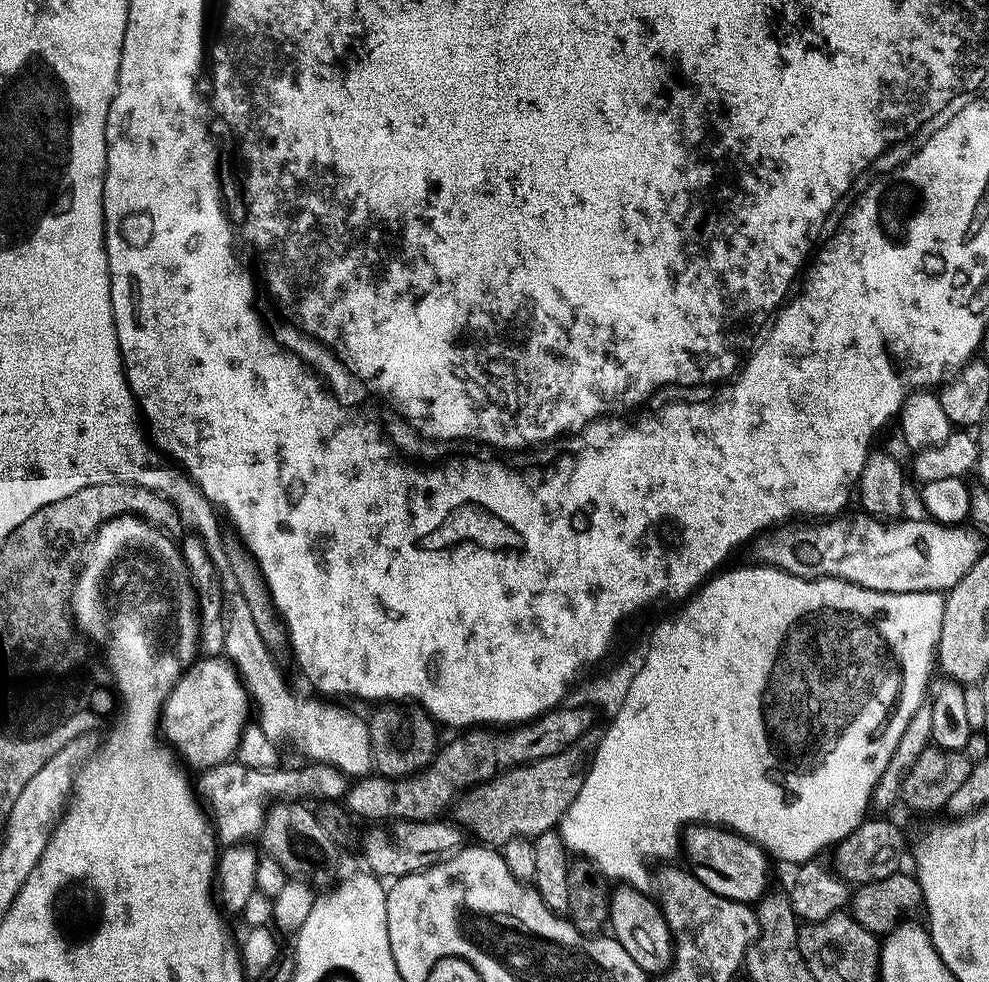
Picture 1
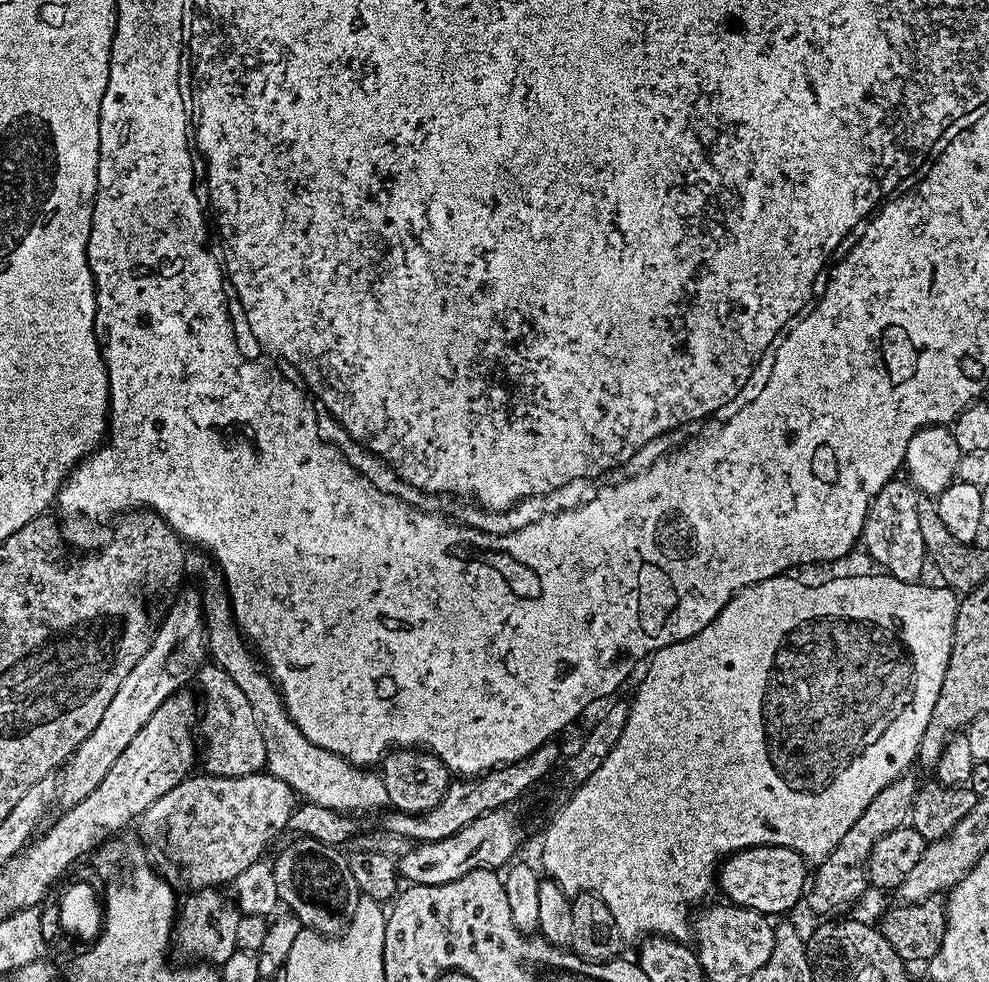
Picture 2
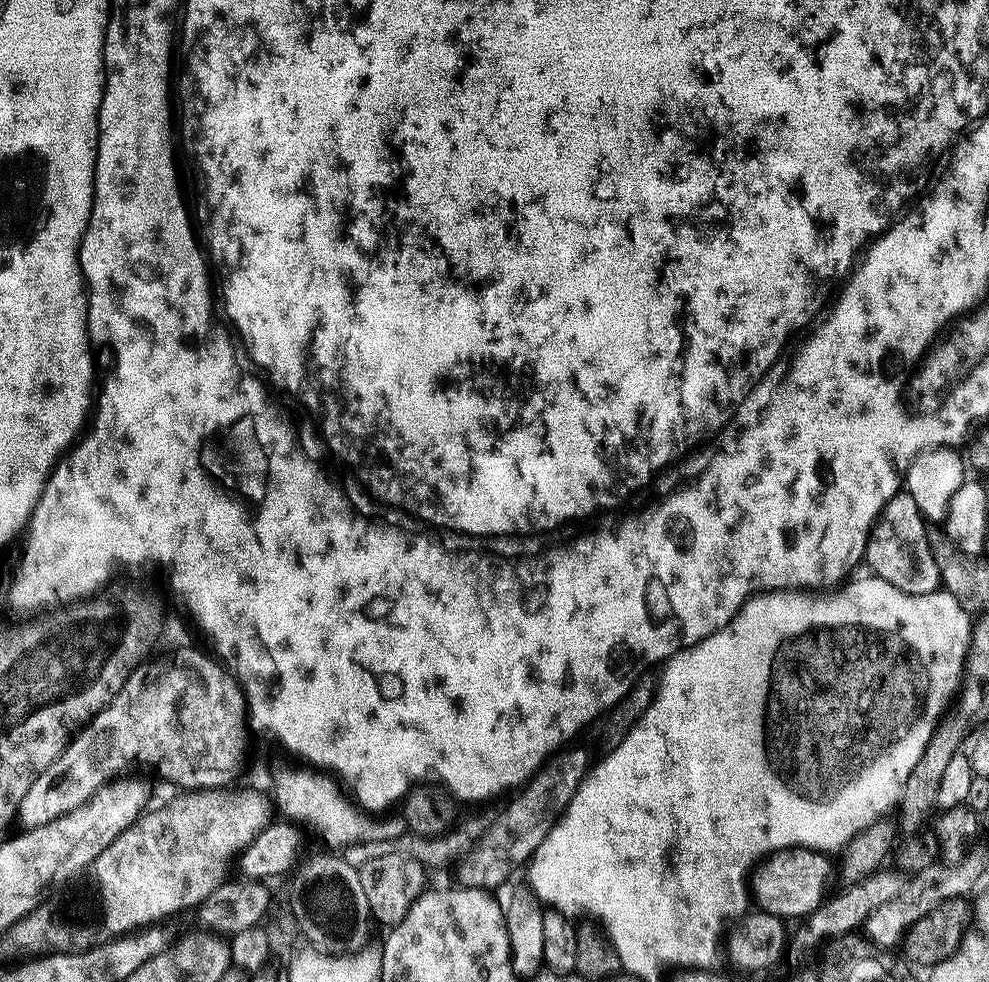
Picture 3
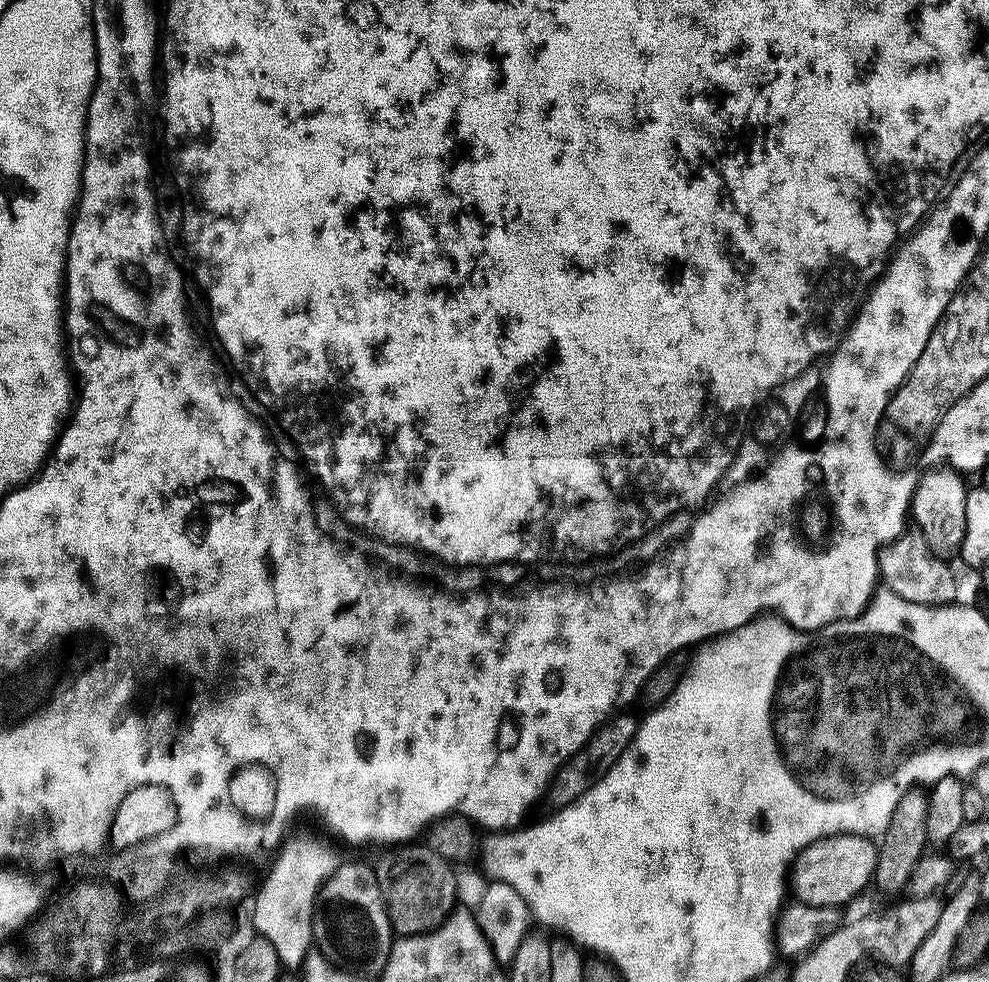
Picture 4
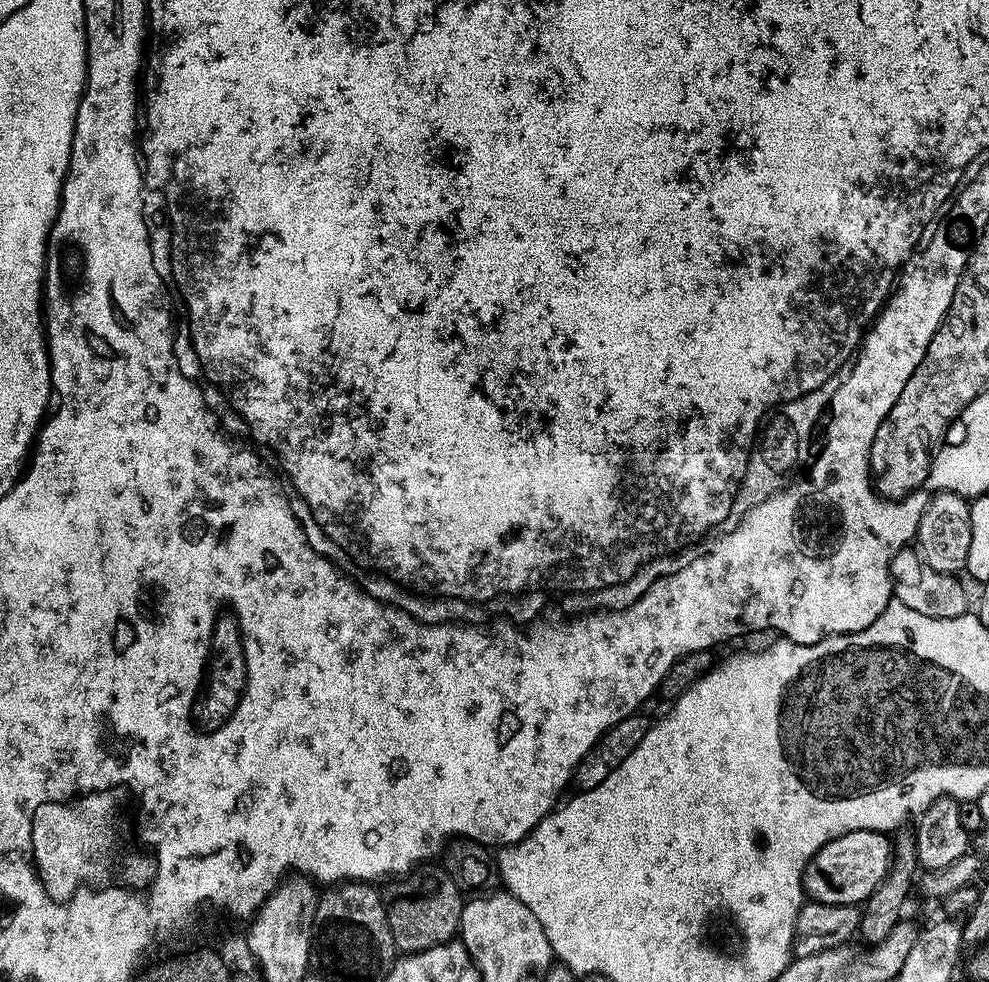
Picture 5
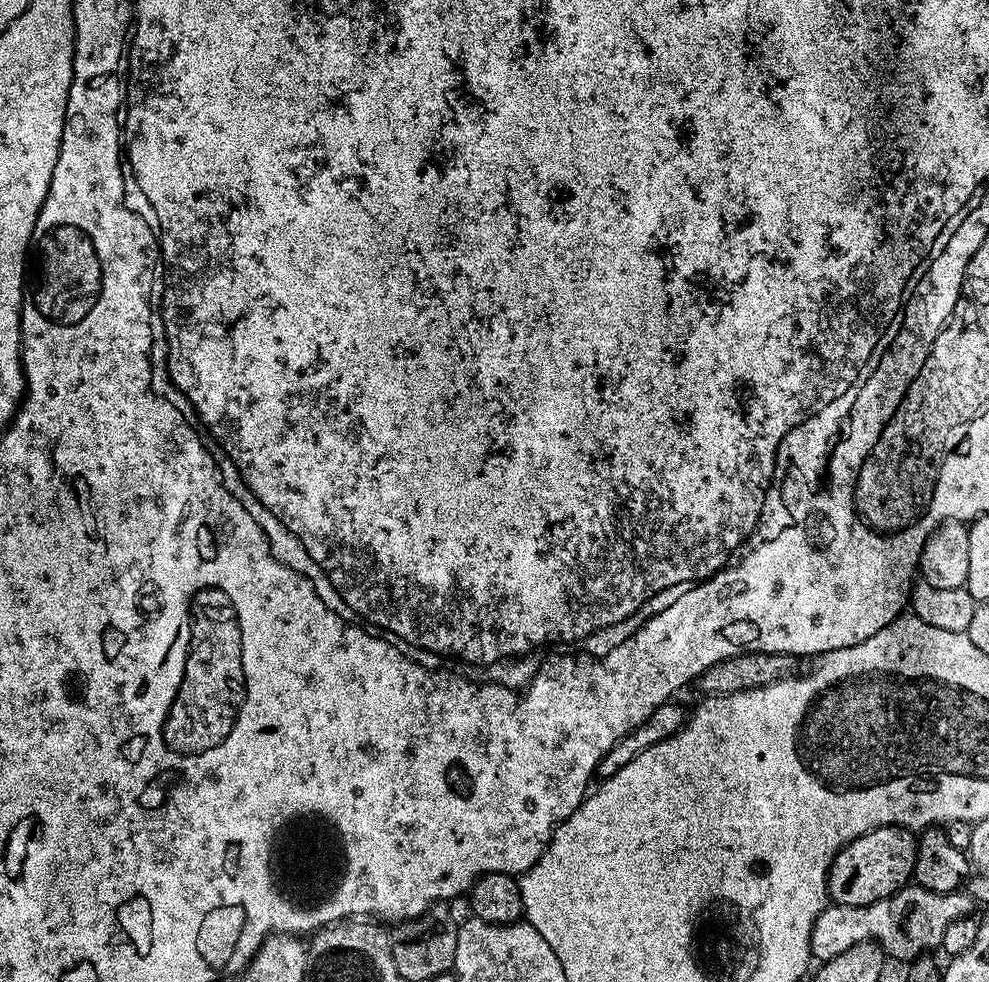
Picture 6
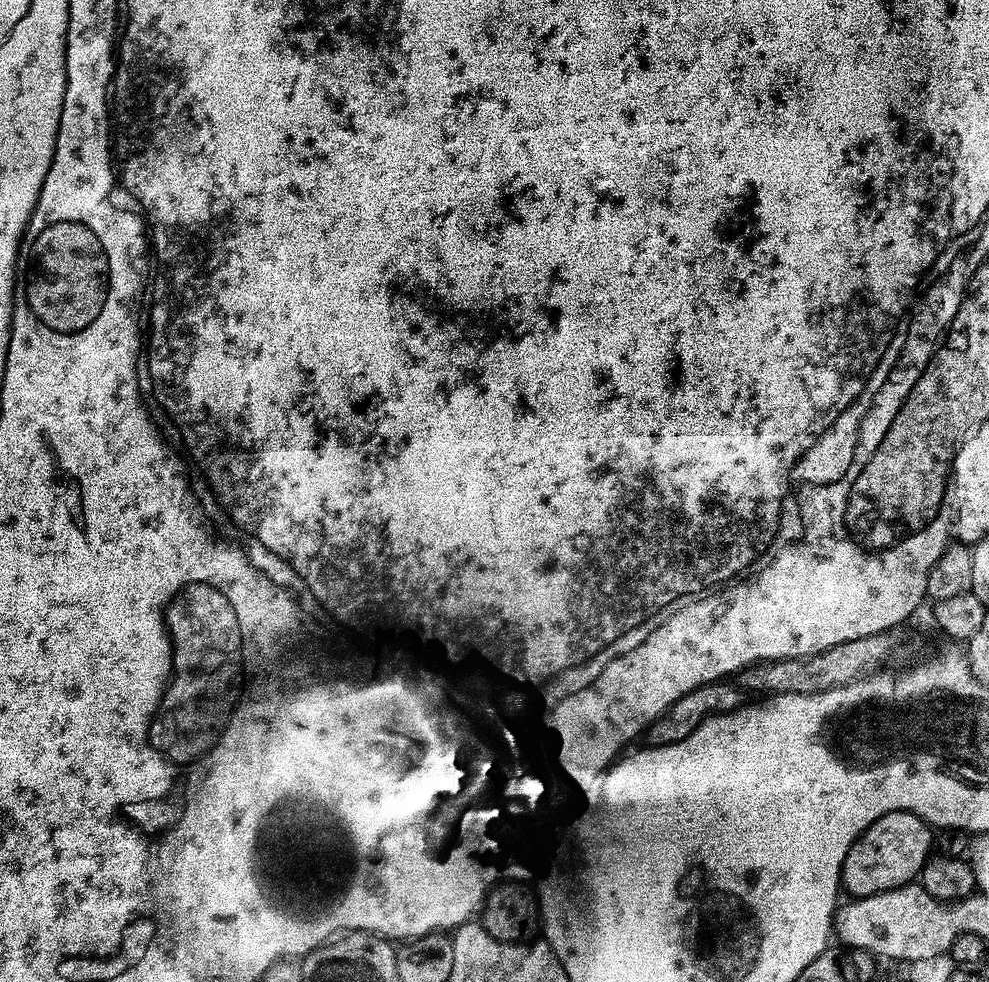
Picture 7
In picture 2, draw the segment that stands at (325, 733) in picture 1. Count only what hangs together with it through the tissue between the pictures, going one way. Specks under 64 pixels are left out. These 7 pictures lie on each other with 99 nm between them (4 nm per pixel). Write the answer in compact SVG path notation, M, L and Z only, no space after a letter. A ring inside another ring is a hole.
M200 555L204 556L196 556L193 560L191 557L187 561L186 568L191 575L193 572L200 579L208 650L214 663L226 674L230 674L254 708L258 726L261 727L261 742L265 748L264 763L268 775L282 778L296 791L297 797L303 798L309 804L326 806L349 814L356 814L359 808L383 809L388 804L388 796L380 774L365 770L349 760L344 760L338 754L310 742L310 738L306 738L302 730L298 730L295 722L288 717L279 687L236 624L232 613L232 599L219 564L211 555Z

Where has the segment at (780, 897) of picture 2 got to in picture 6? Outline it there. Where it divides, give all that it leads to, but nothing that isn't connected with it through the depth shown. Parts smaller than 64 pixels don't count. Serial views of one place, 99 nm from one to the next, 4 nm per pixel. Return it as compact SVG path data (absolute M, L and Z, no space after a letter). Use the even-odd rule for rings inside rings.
M885 826L844 845L828 867L828 895L837 904L866 906L905 887L916 871L917 837L899 826Z

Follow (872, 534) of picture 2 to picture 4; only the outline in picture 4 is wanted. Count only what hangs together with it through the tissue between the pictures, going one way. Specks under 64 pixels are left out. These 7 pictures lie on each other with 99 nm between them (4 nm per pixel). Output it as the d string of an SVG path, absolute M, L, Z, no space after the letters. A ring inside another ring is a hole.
M904 530L896 540L891 540L880 550L878 576L883 587L889 588L898 598L919 604L950 604L955 601L955 571L947 568L945 561L936 556L918 530Z

